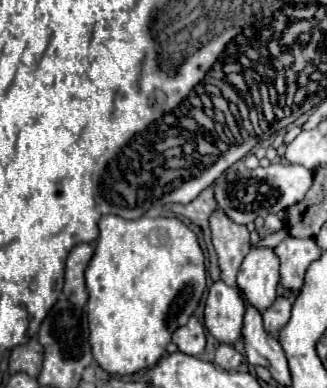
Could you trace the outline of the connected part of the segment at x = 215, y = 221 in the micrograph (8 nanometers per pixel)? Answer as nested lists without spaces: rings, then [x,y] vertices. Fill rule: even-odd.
[[[216,208],[210,214],[208,222],[210,222],[210,232],[212,232],[210,240],[218,254],[220,278],[226,284],[236,286],[236,274],[240,270],[240,264],[252,248],[248,228],[244,224],[232,222],[220,208]]]

